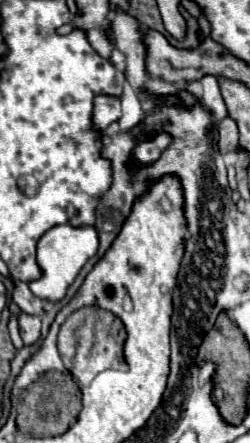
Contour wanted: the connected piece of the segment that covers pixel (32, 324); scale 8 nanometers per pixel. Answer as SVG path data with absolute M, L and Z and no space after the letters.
M22 312L18 318L18 324L20 324L20 336L26 346L34 344L40 338L40 318L38 316L30 316Z

